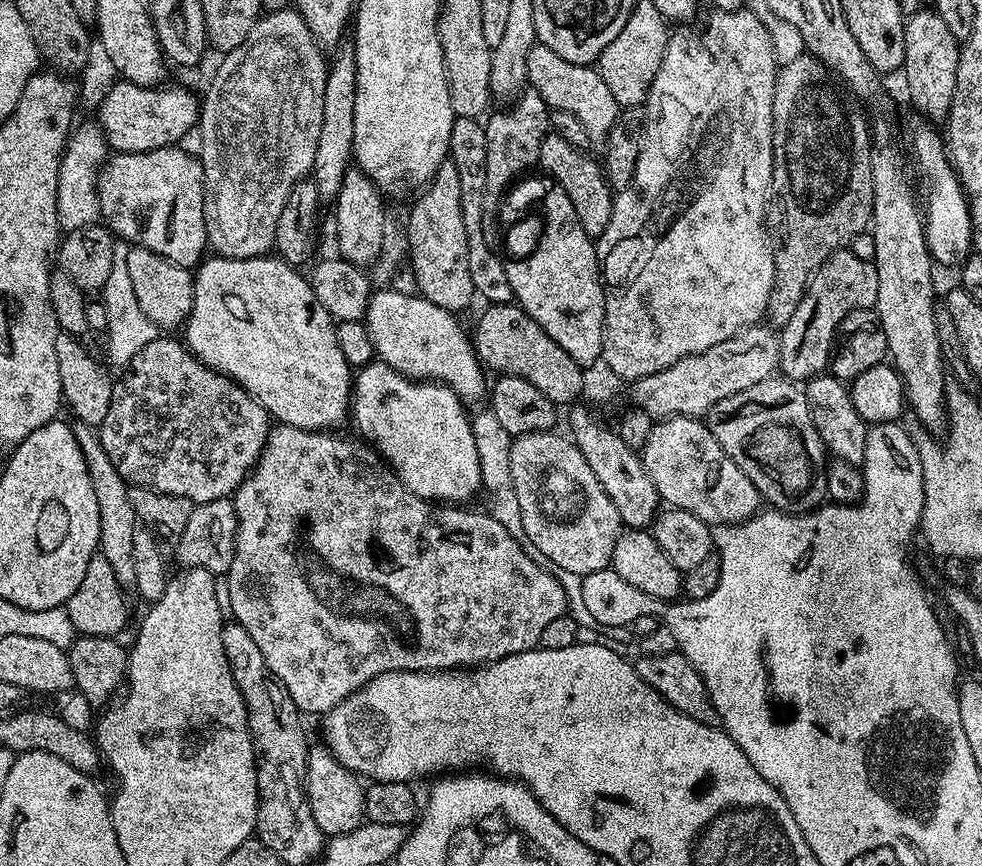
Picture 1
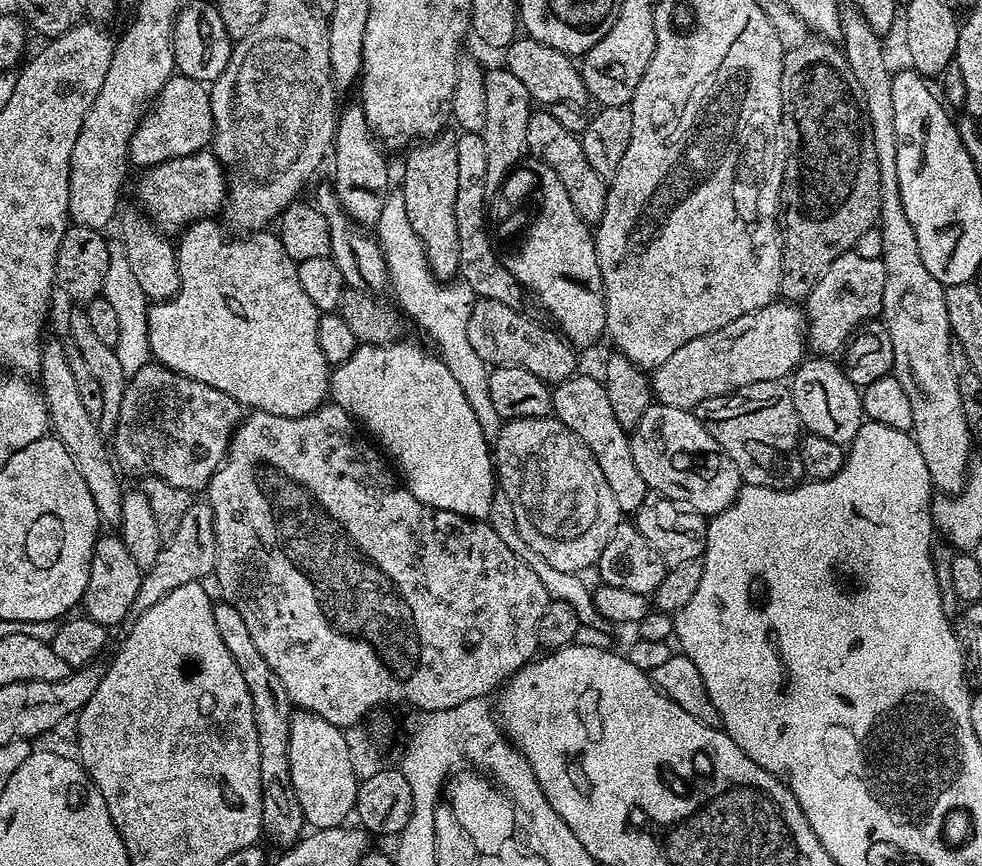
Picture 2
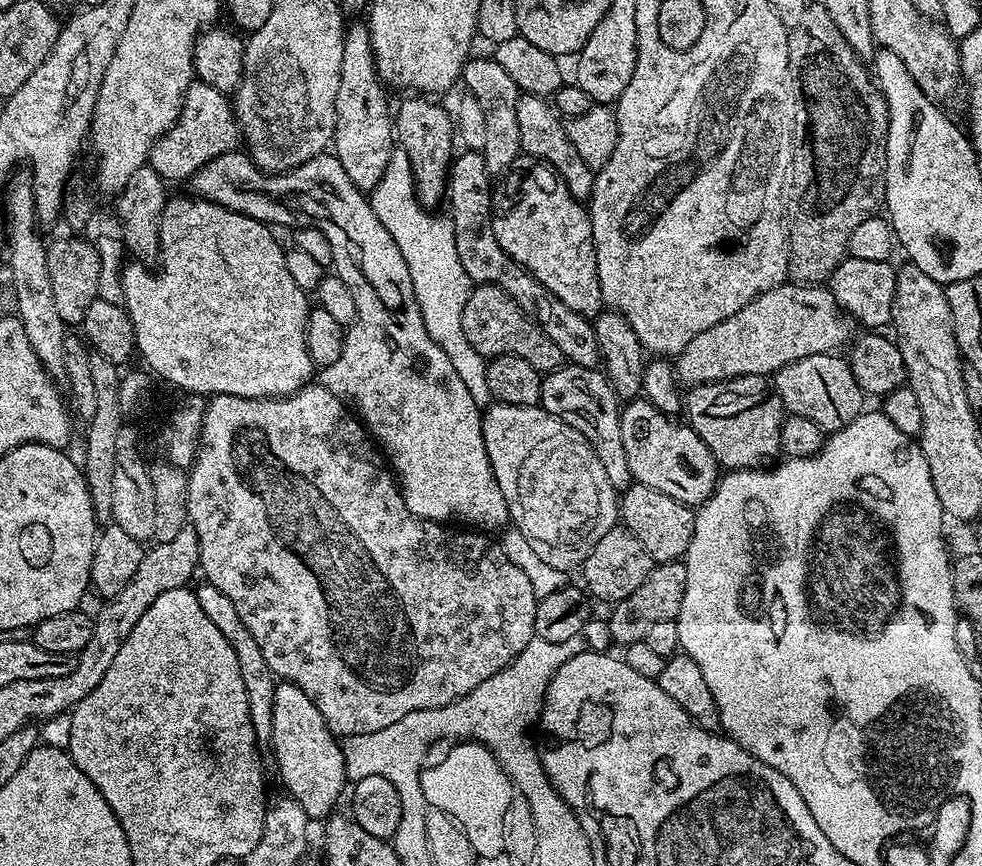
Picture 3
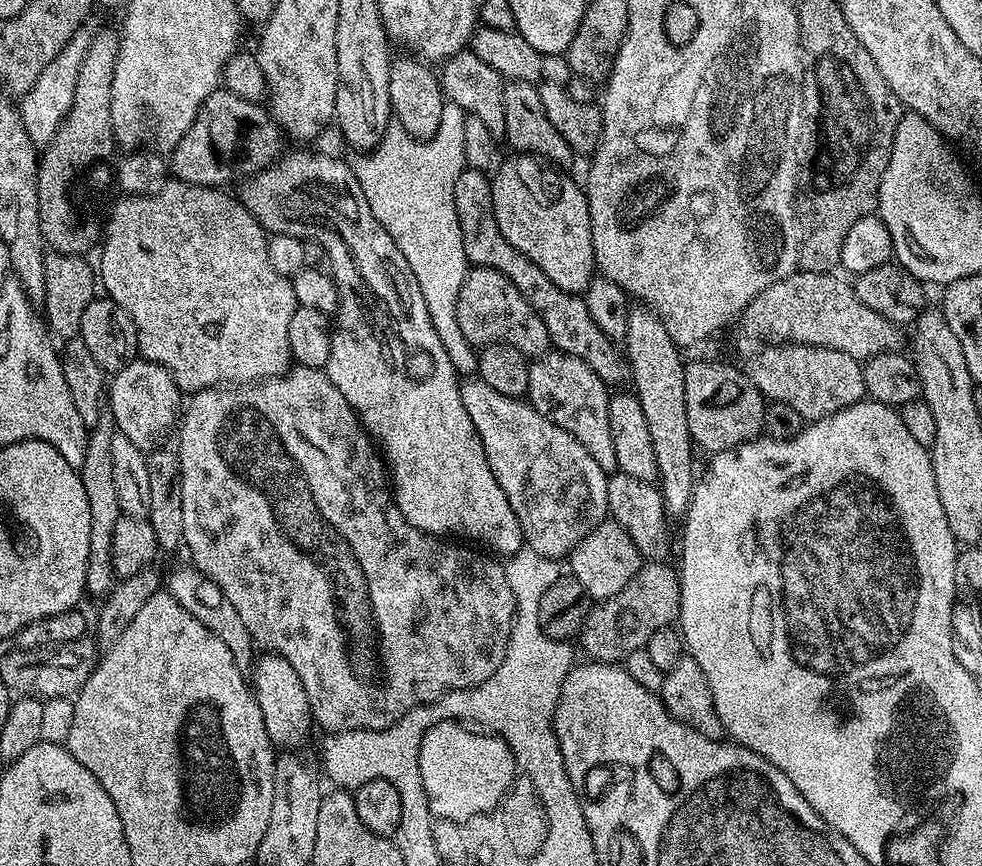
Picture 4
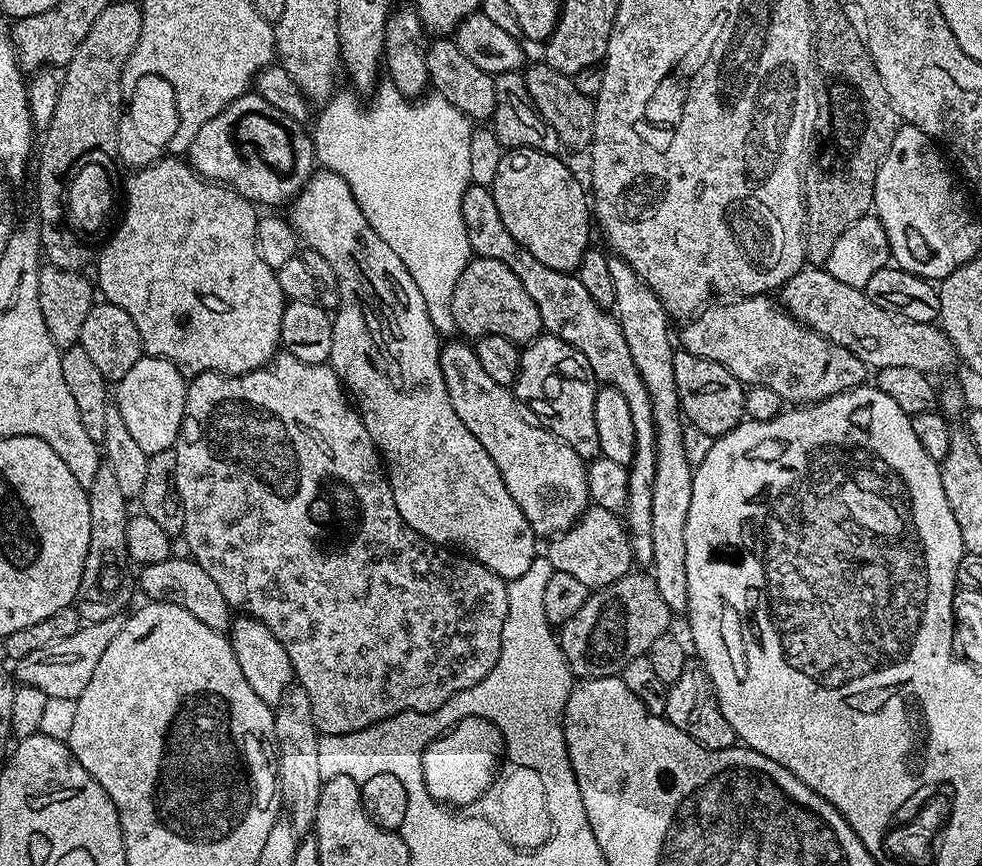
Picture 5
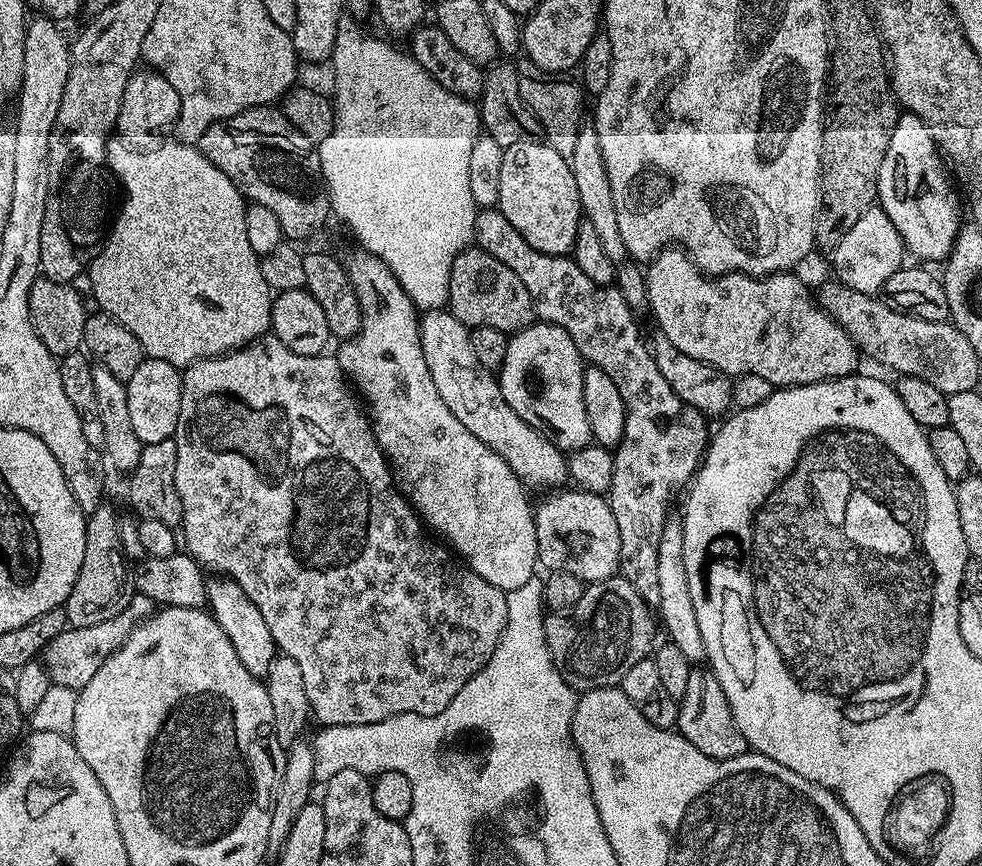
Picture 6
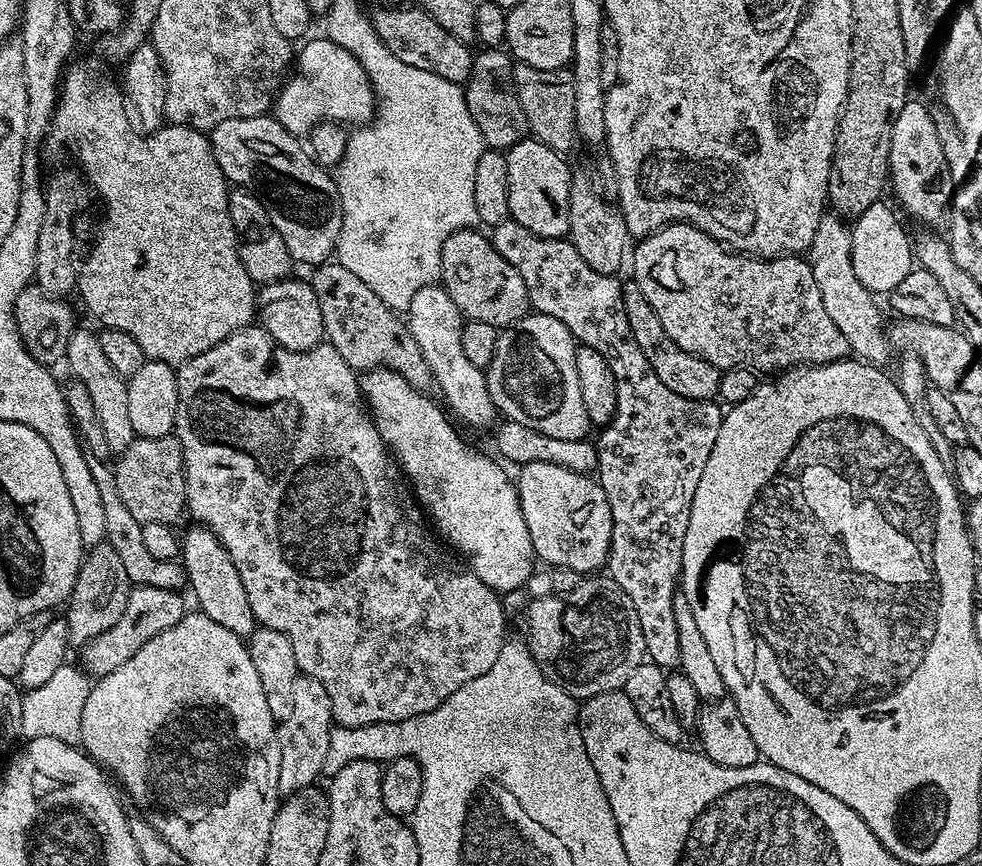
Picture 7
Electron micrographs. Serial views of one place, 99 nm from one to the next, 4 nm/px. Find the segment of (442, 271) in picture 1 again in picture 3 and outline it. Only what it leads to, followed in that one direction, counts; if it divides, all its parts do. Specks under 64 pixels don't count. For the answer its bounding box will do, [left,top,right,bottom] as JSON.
[394,94,454,209]

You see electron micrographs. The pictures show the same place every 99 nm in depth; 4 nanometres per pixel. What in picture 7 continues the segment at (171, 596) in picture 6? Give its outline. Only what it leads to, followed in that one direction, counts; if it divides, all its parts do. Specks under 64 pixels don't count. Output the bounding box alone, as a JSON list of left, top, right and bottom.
[92,460,186,590]

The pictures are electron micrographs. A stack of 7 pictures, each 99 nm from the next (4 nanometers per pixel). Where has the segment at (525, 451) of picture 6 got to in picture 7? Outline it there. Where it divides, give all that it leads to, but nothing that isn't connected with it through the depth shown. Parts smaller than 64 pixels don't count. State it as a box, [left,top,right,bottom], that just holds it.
[406,283,498,429]

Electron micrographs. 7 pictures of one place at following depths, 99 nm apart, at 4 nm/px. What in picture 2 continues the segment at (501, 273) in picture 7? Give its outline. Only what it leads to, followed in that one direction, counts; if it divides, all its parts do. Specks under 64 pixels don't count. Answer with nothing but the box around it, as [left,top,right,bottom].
[469,299,577,386]

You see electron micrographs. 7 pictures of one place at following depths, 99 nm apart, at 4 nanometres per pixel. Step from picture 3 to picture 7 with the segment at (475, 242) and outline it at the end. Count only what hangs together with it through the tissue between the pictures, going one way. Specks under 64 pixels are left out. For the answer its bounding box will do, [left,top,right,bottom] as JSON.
[490,218,724,670]

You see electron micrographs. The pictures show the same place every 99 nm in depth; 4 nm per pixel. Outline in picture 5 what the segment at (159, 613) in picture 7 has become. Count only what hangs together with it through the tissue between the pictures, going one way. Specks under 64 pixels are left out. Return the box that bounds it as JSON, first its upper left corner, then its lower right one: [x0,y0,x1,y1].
[15,615,125,701]

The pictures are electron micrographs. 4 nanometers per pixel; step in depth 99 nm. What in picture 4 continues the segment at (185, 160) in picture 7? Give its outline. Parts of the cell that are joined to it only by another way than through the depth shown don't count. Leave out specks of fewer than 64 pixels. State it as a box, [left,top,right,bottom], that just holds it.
[98,178,298,394]

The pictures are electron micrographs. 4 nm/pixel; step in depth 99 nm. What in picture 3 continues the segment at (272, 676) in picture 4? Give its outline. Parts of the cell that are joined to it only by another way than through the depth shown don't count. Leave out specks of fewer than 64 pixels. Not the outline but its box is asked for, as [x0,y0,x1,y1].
[271,682,350,821]

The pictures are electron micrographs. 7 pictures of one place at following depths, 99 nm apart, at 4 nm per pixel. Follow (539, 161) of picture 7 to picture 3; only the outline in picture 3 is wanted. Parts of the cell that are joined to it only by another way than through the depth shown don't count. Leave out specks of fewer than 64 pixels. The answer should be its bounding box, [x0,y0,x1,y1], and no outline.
[493,164,602,317]

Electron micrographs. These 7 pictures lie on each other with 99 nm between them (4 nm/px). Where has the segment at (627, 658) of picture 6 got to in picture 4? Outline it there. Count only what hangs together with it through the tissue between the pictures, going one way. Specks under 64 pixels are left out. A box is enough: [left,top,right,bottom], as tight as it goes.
[578,562,680,664]

